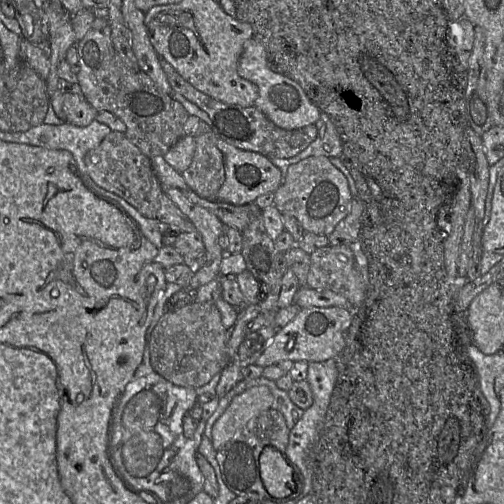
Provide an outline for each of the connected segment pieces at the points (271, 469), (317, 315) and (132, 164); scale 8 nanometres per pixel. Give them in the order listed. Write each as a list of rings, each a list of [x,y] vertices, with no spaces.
[[[266,446],[260,455],[260,476],[267,492],[278,500],[295,496],[293,463],[272,446]]]
[[[341,307],[300,308],[297,315],[277,331],[255,365],[264,368],[282,360],[320,362],[336,359],[345,348],[345,334],[351,323],[352,314]]]
[[[110,132],[95,149],[85,156],[91,179],[101,188],[118,195],[146,218],[157,217],[163,188],[155,175],[151,160],[121,132]]]

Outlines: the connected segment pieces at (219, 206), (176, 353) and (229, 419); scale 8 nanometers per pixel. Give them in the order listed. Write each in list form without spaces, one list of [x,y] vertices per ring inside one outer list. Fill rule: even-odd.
[[[190,189],[183,191],[183,193],[190,201],[214,214],[225,226],[234,227],[242,232],[249,224],[250,207],[248,205],[236,206],[216,200],[203,199]]]
[[[195,301],[176,311],[165,312],[151,333],[149,350],[154,371],[181,387],[198,388],[207,384],[230,362],[226,329],[216,303]]]
[[[264,385],[253,386],[233,397],[212,427],[211,441],[218,450],[239,434],[254,417],[271,408],[273,395]]]

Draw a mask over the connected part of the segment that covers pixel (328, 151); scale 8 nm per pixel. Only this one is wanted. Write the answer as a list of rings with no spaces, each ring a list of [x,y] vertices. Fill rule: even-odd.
[[[322,113],[316,122],[317,138],[302,152],[292,158],[271,158],[271,162],[281,171],[281,183],[286,178],[290,165],[310,156],[340,157],[343,151],[341,137],[330,117]]]

